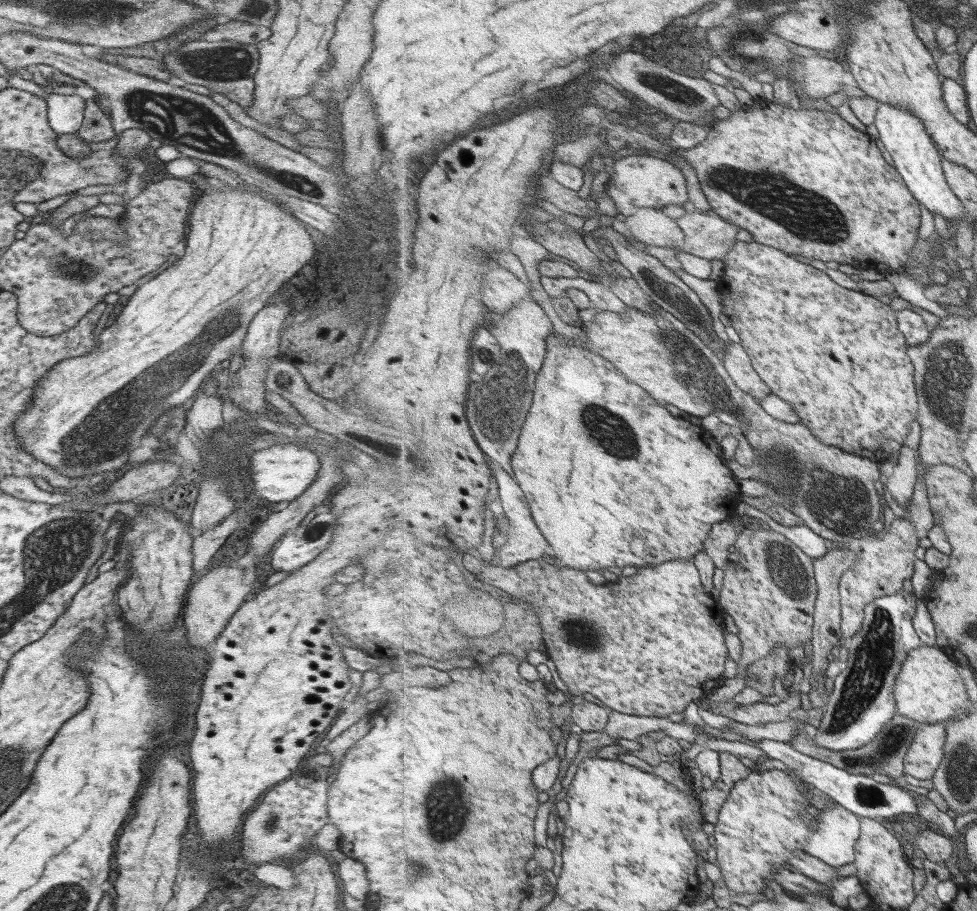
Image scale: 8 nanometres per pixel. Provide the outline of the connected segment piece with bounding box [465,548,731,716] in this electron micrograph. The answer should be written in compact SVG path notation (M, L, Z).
M495 548L492 556L465 556L467 570L479 581L532 604L543 630L546 655L554 662L572 696L589 692L609 710L633 716L669 716L684 713L691 703L702 701L707 692L722 683L723 674L727 672L727 658L731 658L723 611L718 601L707 594L693 559L679 558L658 566L639 567L632 576L633 591L629 596L629 592L597 586L587 578L585 571L547 558L501 567L498 550Z

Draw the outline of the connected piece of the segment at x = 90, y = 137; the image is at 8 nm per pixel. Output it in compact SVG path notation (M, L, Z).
M86 94L84 101L83 123L76 136L87 144L111 140L116 134L112 130L110 118L91 101L90 95Z

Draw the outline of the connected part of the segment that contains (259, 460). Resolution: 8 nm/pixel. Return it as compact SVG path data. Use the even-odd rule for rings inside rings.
M293 443L264 445L264 449L254 451L249 458L249 480L251 492L257 500L279 502L296 499L313 482L319 470L318 456L303 446Z

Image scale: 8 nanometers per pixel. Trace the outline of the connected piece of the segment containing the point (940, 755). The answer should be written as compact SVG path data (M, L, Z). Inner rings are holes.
M945 722L921 724L915 742L909 747L904 758L907 774L918 780L933 780L945 756L946 728Z

